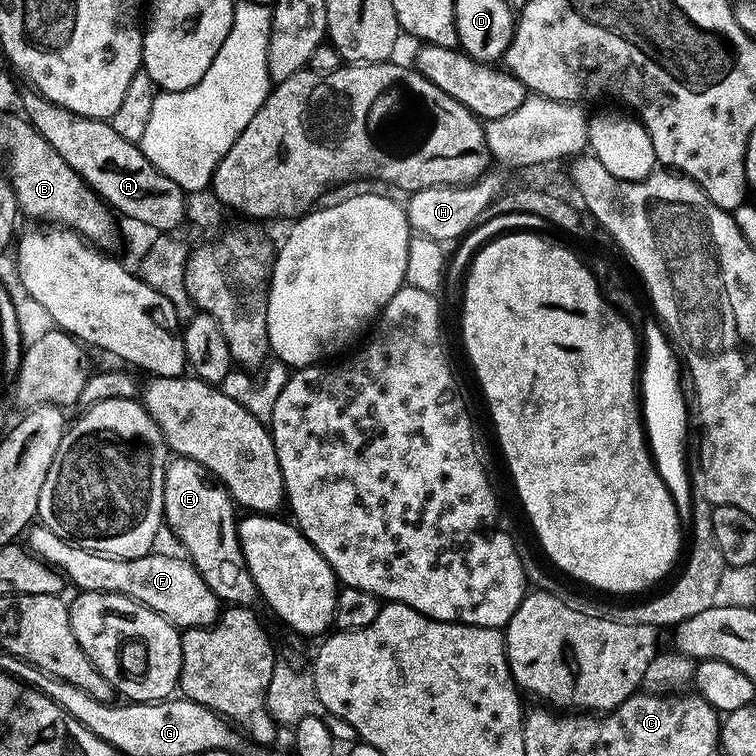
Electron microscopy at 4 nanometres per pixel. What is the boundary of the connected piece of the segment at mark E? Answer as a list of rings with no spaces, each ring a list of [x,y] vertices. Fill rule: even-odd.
[[[185,456],[169,459],[164,475],[164,524],[180,539],[187,559],[202,574],[206,586],[228,606],[257,603],[256,583],[244,561],[238,538],[238,508],[224,485],[209,474],[206,466]]]

